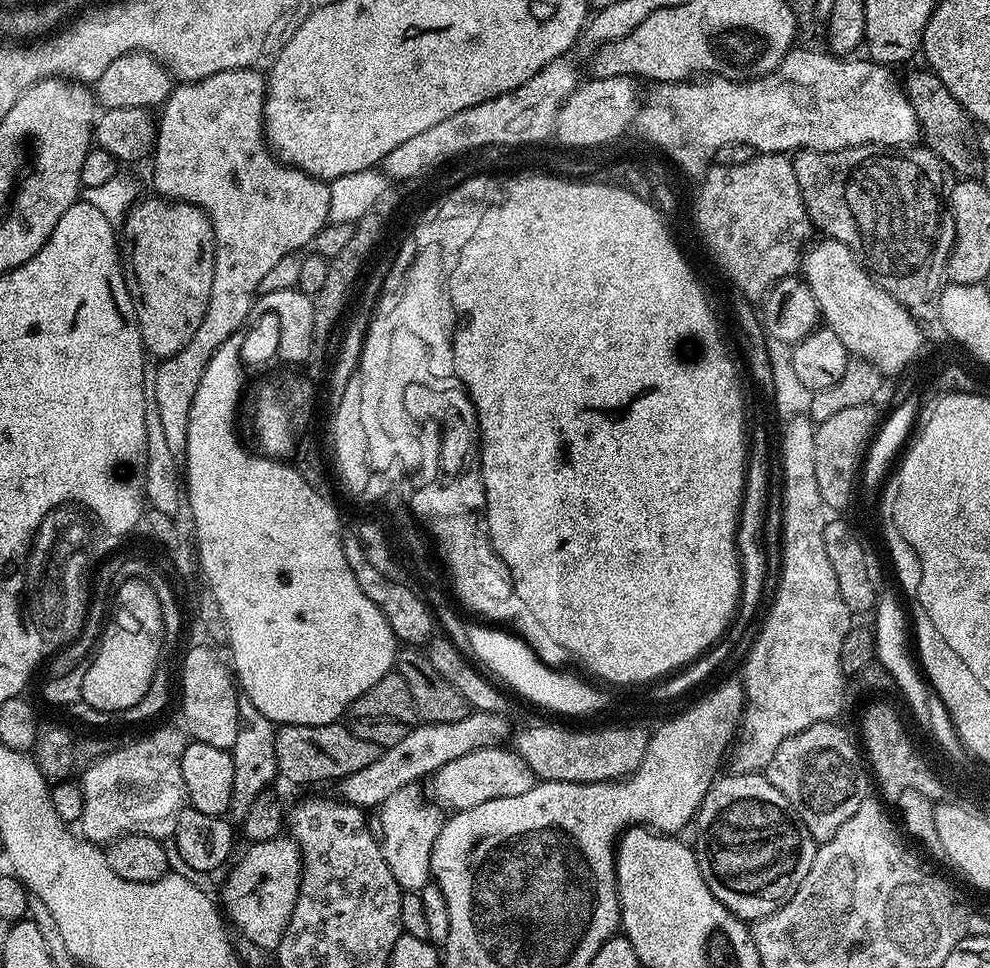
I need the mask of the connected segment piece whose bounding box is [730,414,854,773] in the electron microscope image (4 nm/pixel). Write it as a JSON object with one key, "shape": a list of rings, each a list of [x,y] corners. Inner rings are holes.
{"shape":[[[807,415],[791,417],[784,428],[784,437],[780,440],[780,460],[784,463],[784,553],[780,560],[784,565],[780,568],[780,589],[776,592],[776,601],[772,604],[772,609],[768,612],[768,617],[764,620],[764,625],[760,628],[760,633],[756,636],[756,641],[752,644],[752,649],[748,652],[748,661],[744,664],[744,714],[738,729],[738,739],[731,745],[730,760],[732,756],[733,773],[738,772],[760,772],[767,769],[770,758],[794,734],[806,730],[811,724],[823,724],[837,719],[836,715],[840,712],[840,707],[844,704],[844,683],[846,677],[840,669],[840,655],[842,654],[842,638],[846,638],[849,628],[853,627],[854,620],[850,615],[846,602],[842,602],[842,594],[838,590],[838,578],[834,578],[834,570],[830,566],[830,558],[826,558],[826,546],[822,542],[824,528],[828,525],[829,517],[826,515],[822,490],[818,490],[818,474],[814,474],[814,434],[815,427]]]}

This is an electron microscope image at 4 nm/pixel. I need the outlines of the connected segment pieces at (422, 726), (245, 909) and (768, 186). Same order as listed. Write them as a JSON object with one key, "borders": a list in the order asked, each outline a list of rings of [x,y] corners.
{"borders":[[[[469,711],[466,718],[458,722],[442,722],[441,724],[426,724],[423,722],[413,726],[400,742],[385,747],[380,756],[370,762],[363,770],[355,774],[346,774],[338,782],[339,799],[347,804],[353,804],[361,810],[379,809],[381,804],[390,798],[390,794],[398,794],[398,790],[413,787],[423,778],[431,777],[446,762],[454,762],[454,758],[462,758],[462,754],[470,754],[483,748],[499,748],[505,743],[504,739],[511,737],[514,727],[508,721],[509,717],[503,712]]],[[[284,834],[272,840],[249,843],[246,848],[240,861],[238,856],[231,865],[232,873],[224,880],[222,912],[241,937],[250,939],[263,950],[274,950],[282,942],[282,934],[286,934],[286,926],[298,898],[300,851],[295,842]]],[[[778,152],[756,154],[741,164],[713,163],[703,175],[708,183],[699,213],[705,235],[738,281],[736,288],[747,289],[755,298],[763,297],[783,276],[797,271],[804,239],[814,232],[798,190],[798,178],[794,178],[792,160]]]]}

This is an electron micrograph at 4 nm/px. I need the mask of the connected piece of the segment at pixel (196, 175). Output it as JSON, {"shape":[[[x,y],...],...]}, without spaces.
{"shape":[[[254,68],[222,70],[218,74],[210,74],[210,78],[177,83],[158,112],[156,147],[150,157],[152,184],[160,191],[157,193],[161,197],[203,208],[212,223],[216,243],[214,282],[210,286],[210,302],[202,323],[198,330],[194,330],[194,338],[190,338],[178,354],[163,357],[157,363],[160,365],[156,373],[150,376],[150,399],[158,406],[166,443],[177,458],[183,457],[186,450],[194,390],[198,390],[198,382],[202,382],[202,374],[206,374],[206,366],[210,358],[214,358],[214,350],[249,323],[253,315],[252,303],[258,300],[258,282],[262,282],[262,277],[284,255],[300,252],[304,247],[307,249],[318,230],[329,223],[329,185],[306,174],[301,168],[281,162],[270,151],[264,138],[265,95],[266,76],[263,71]]]}

